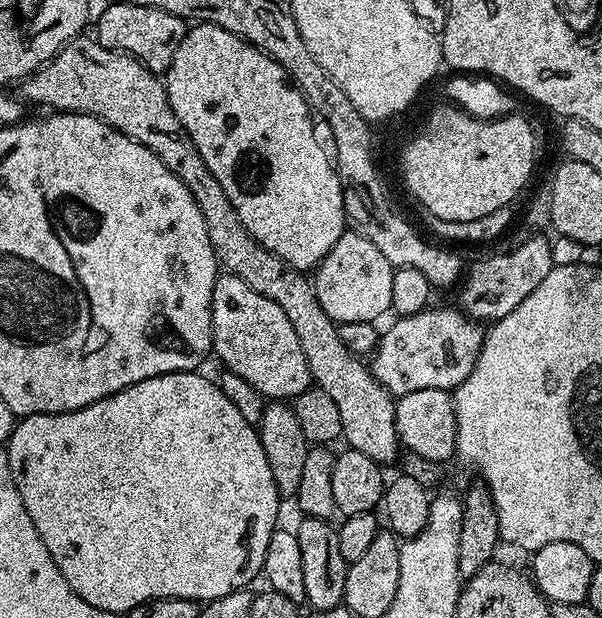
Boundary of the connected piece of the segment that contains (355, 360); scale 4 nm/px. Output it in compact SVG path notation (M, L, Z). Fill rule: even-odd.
M95 38L83 39L71 40L53 59L41 65L37 71L32 72L26 80L18 85L18 95L29 104L30 102L44 104L47 107L44 109L47 110L84 112L90 116L101 118L109 126L121 130L121 134L141 142L141 146L145 146L158 154L161 162L165 162L165 166L169 166L169 170L173 170L173 174L177 174L177 178L181 178L181 182L185 182L185 186L193 194L193 198L201 210L201 218L205 218L205 230L209 230L209 242L213 246L215 258L220 265L230 275L241 278L249 286L253 286L253 290L257 290L257 294L265 294L265 298L277 302L277 306L281 306L281 310L285 310L289 323L292 324L293 330L297 333L297 342L301 342L301 351L305 353L305 362L309 362L314 387L325 390L325 394L329 394L329 398L333 398L333 403L337 405L337 411L341 417L342 439L347 440L346 447L365 454L365 458L373 458L373 462L377 465L388 466L387 464L391 463L394 465L401 452L399 435L395 425L396 397L392 396L389 390L385 390L385 386L381 386L381 382L377 382L377 378L371 373L370 367L354 352L350 352L345 346L345 342L341 342L339 325L329 318L329 314L325 314L325 310L321 310L321 302L317 302L314 283L308 277L306 280L303 277L306 275L300 269L289 266L281 258L277 258L269 250L265 250L265 246L261 246L249 234L249 230L245 230L241 218L237 218L237 210L233 210L229 198L225 198L225 190L221 190L221 182L217 182L217 178L213 178L209 166L205 166L205 158L201 158L201 154L197 150L197 146L193 146L185 126L181 126L177 114L173 114L173 106L169 106L166 83L156 73L149 71L136 56L101 46L98 39Z

